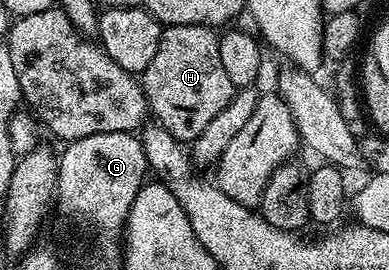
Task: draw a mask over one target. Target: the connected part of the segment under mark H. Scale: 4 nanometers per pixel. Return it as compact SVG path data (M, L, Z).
M164 26L158 52L154 52L154 60L144 69L142 85L149 111L162 129L179 142L191 143L230 104L234 87L218 56L219 43L220 34L210 26Z

